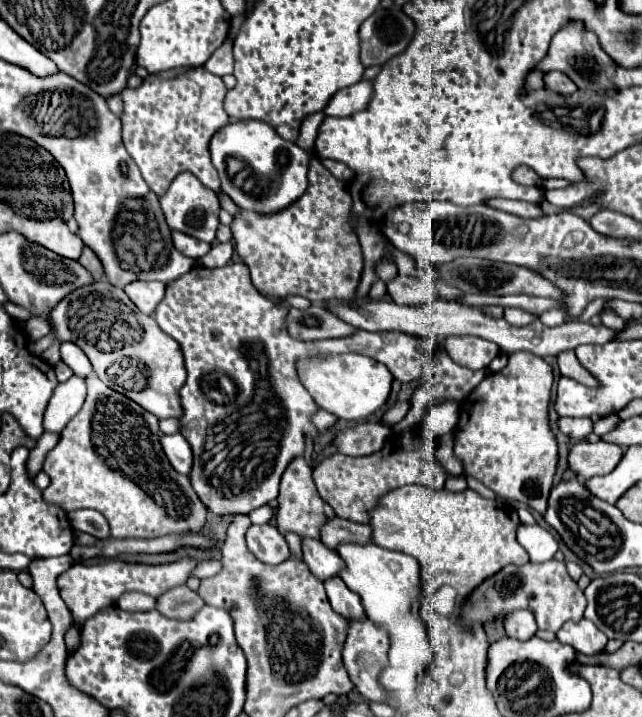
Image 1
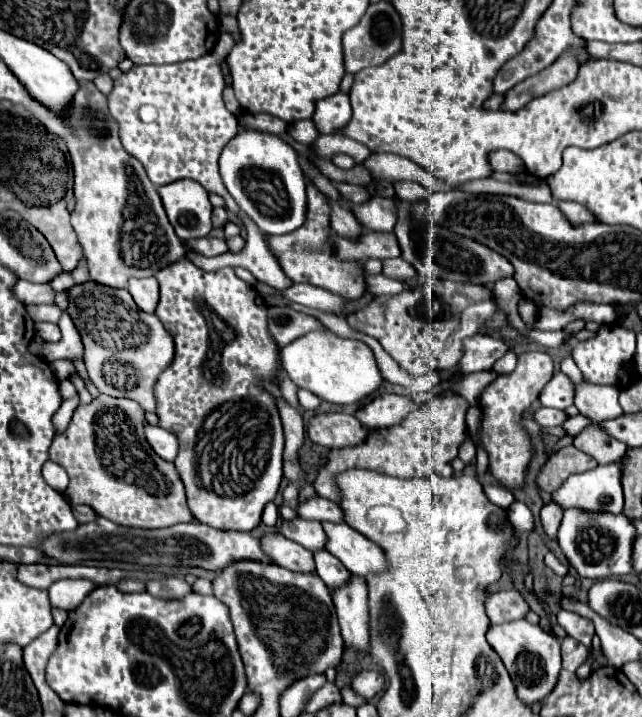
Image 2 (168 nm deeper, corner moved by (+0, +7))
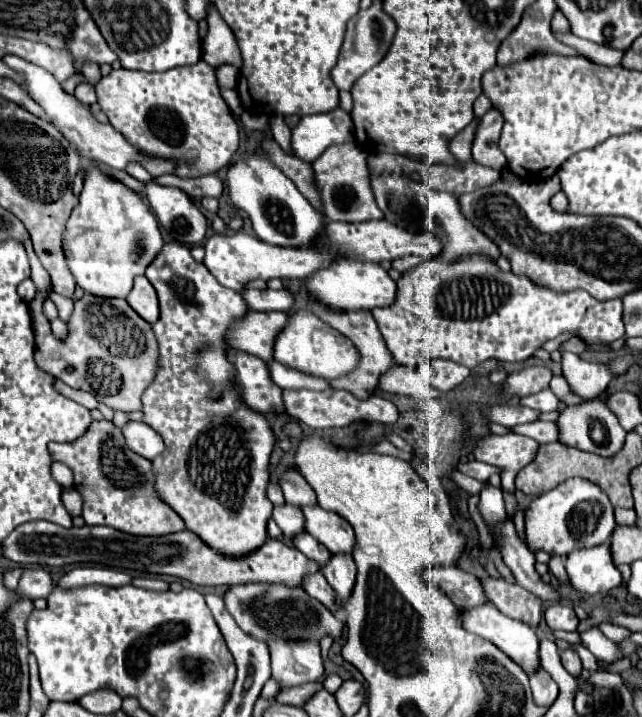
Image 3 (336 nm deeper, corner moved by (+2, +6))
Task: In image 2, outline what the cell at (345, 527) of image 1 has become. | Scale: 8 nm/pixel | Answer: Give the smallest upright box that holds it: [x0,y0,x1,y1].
[297,496,343,522]

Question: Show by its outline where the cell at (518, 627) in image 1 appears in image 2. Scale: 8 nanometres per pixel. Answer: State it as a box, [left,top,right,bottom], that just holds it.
[485,590,529,624]

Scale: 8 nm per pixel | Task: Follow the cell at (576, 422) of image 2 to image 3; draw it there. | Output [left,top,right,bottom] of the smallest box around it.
[513,421,559,443]

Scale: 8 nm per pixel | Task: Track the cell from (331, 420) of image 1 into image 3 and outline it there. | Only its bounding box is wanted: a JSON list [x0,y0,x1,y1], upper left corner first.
[269,361,329,391]

